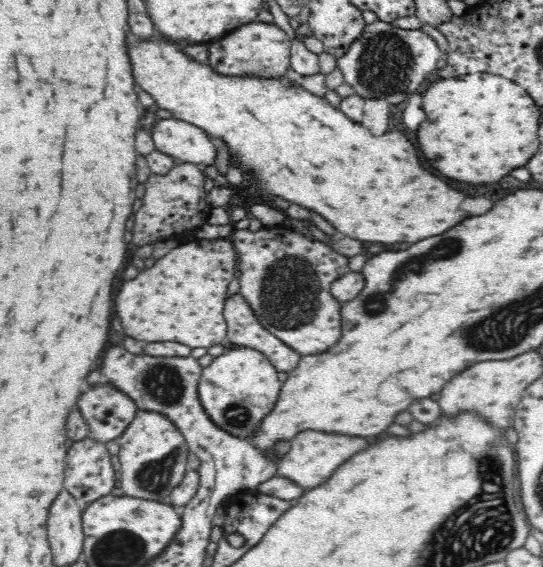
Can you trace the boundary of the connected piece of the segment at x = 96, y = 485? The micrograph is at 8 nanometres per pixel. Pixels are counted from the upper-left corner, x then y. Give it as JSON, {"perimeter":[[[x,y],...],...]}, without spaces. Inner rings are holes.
{"perimeter":[[[89,436],[74,441],[66,456],[66,468],[63,487],[70,493],[80,506],[86,506],[102,496],[112,495],[116,484],[114,469],[112,469],[112,458],[104,443],[94,440]]]}

